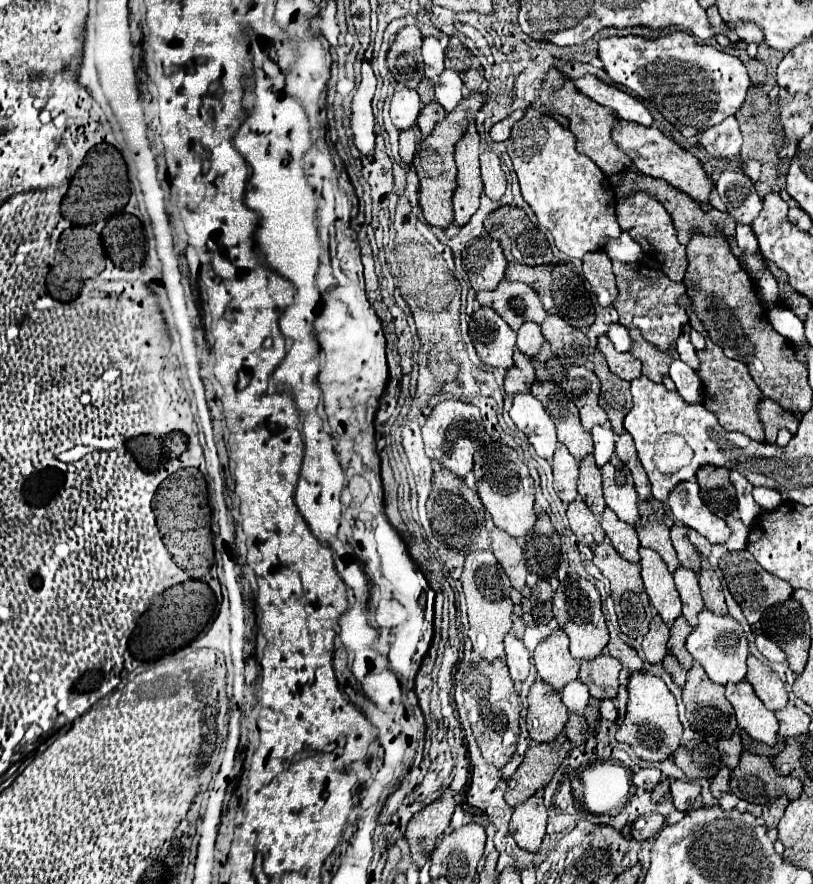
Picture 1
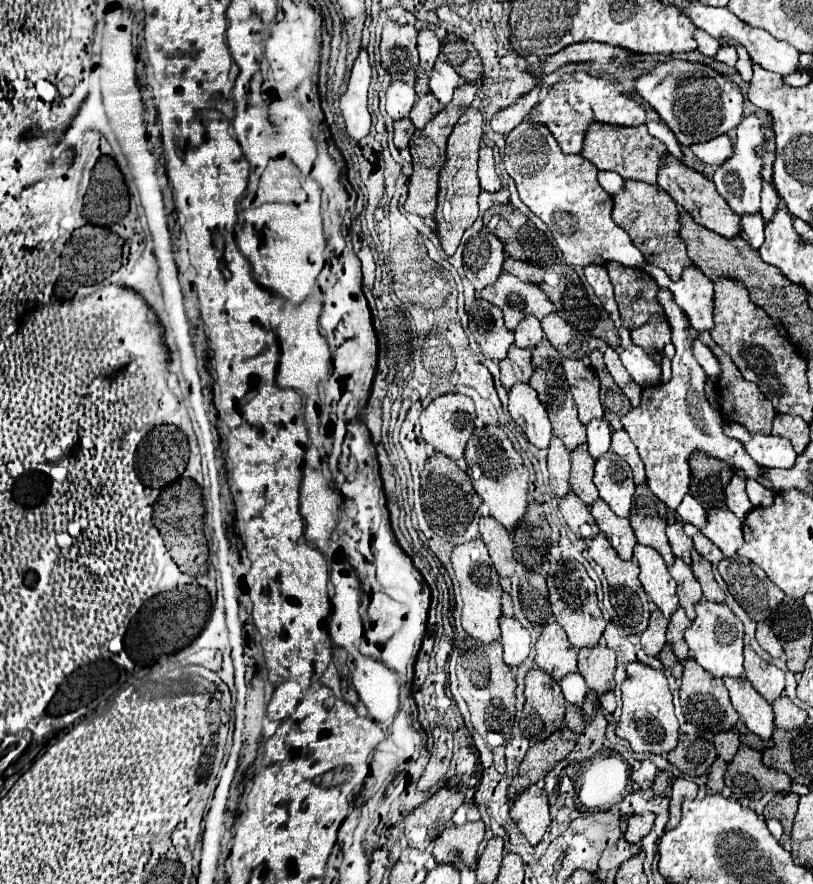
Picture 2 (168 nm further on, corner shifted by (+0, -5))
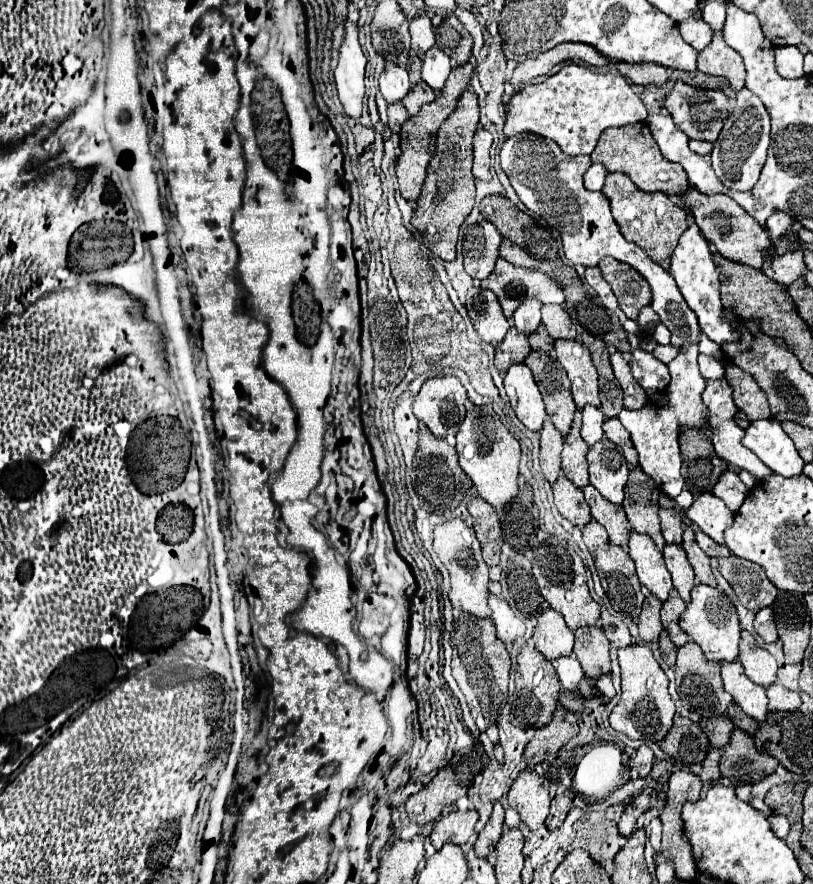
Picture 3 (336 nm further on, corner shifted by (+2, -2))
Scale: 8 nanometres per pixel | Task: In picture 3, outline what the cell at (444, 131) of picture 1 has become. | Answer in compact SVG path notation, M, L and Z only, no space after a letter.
M466 62L464 66L454 68L450 72L442 92L436 96L436 100L426 104L426 108L422 108L422 112L418 112L418 116L410 116L406 120L406 124L402 126L402 130L400 130L400 156L396 160L396 178L398 178L400 192L402 192L402 196L406 200L412 200L412 202L418 200L422 182L426 178L426 166L428 166L430 156L432 156L434 146L436 146L436 132L438 132L440 124L454 112L462 90L466 90L466 86L468 86L468 82L472 78L472 72L474 72L472 62Z

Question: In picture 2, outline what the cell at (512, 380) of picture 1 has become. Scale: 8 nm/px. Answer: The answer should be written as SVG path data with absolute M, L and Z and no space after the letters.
M512 345L508 349L508 357L500 361L500 381L506 389L512 389L516 383L528 383L534 373L530 363L530 351Z

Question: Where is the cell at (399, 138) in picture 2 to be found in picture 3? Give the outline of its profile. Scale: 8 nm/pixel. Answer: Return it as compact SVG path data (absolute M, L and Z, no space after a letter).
M390 104L388 106L388 126L392 132L400 132L400 128L406 120L408 120L408 112L402 104Z

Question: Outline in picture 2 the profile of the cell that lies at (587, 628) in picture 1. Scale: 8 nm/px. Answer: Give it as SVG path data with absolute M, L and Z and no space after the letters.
M574 559L554 563L552 571L548 575L548 593L550 593L552 613L554 613L556 621L564 627L572 647L576 647L576 649L596 647L604 629L606 629L606 621L602 619L602 611L598 607L596 585L588 577L584 565Z

